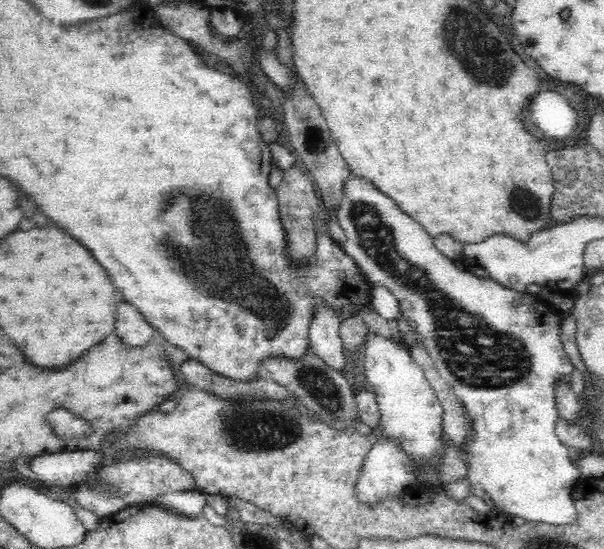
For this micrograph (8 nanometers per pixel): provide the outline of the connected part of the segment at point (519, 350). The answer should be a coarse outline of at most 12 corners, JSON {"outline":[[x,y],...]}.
{"outline":[[351,174],[343,250],[471,418],[472,495],[573,523],[555,307]]}

